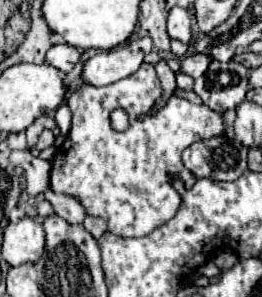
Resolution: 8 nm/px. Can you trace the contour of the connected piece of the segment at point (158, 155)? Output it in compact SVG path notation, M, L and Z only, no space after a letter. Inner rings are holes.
M142 64L136 74L122 78L114 84L108 84L108 86L82 84L66 100L68 108L72 110L72 128L52 160L50 188L56 194L74 196L84 206L86 214L104 218L108 222L108 230L122 238L146 236L154 228L168 222L178 212L182 196L172 188L168 174L170 172L178 174L184 180L186 190L190 190L196 184L196 176L190 170L186 170L186 166L182 164L182 152L198 140L224 136L224 130L226 130L224 118L220 114L216 114L204 104L192 104L178 96L170 96L168 104L158 114L150 114L154 102L160 96L162 96L162 86L160 86L160 80L156 78L154 66ZM116 108L122 108L130 116L130 128L124 132L116 132L110 126L110 112ZM140 114L146 114L146 120L138 122L136 118Z

